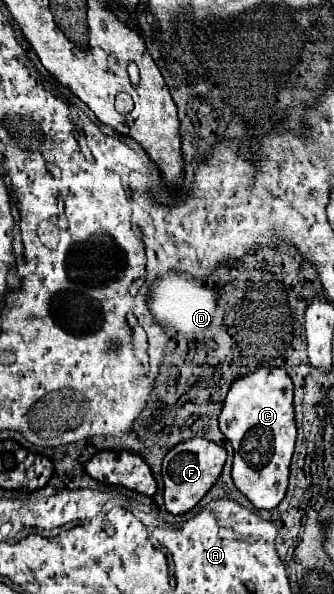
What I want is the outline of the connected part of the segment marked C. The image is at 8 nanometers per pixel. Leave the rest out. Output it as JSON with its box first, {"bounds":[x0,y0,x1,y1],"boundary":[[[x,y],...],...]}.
{"bounds":[220,367,296,509],"boundary":[[[258,367],[238,377],[224,399],[220,431],[234,447],[232,479],[256,509],[274,509],[288,487],[290,459],[296,441],[292,397],[292,381],[284,369]]]}

